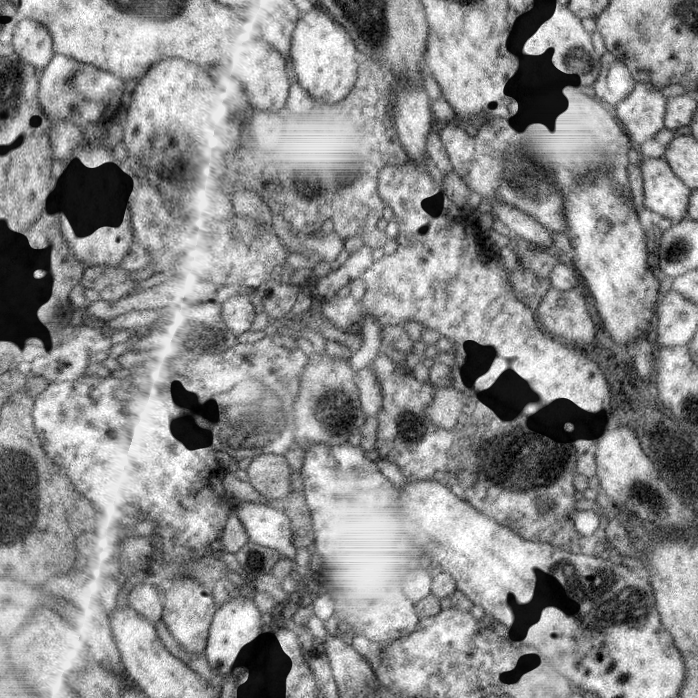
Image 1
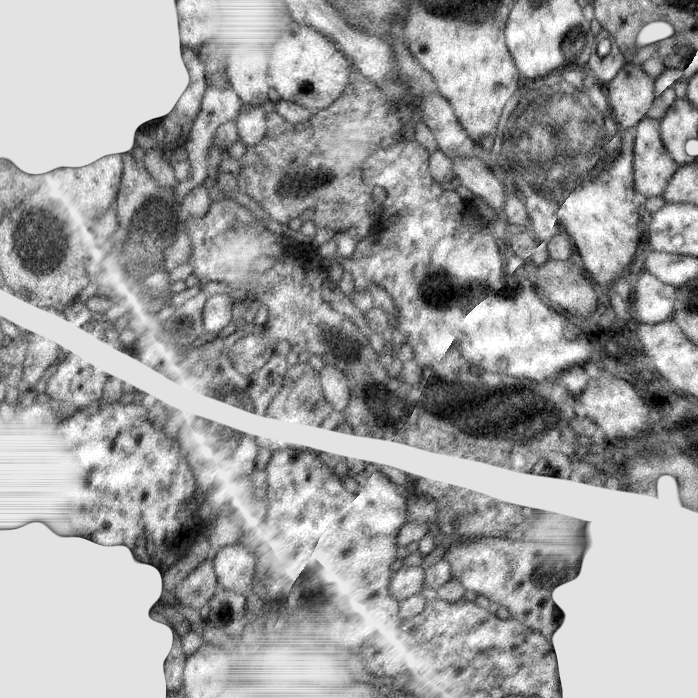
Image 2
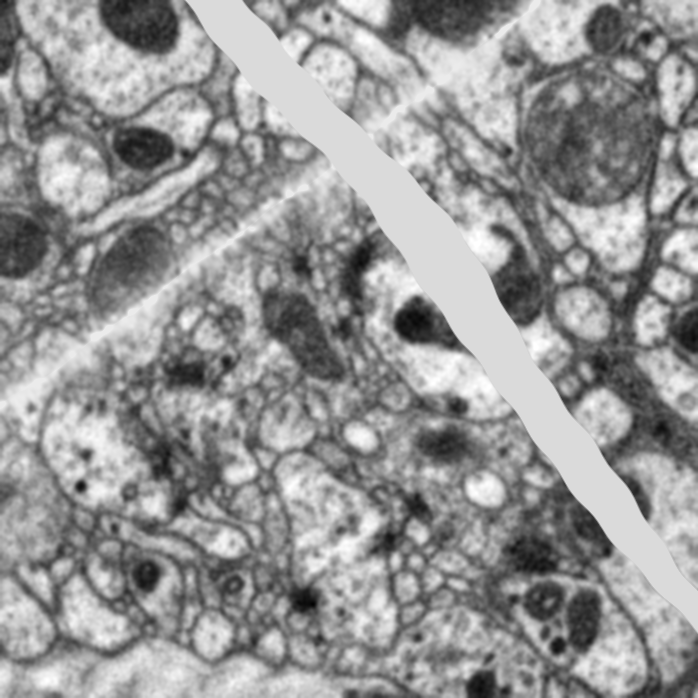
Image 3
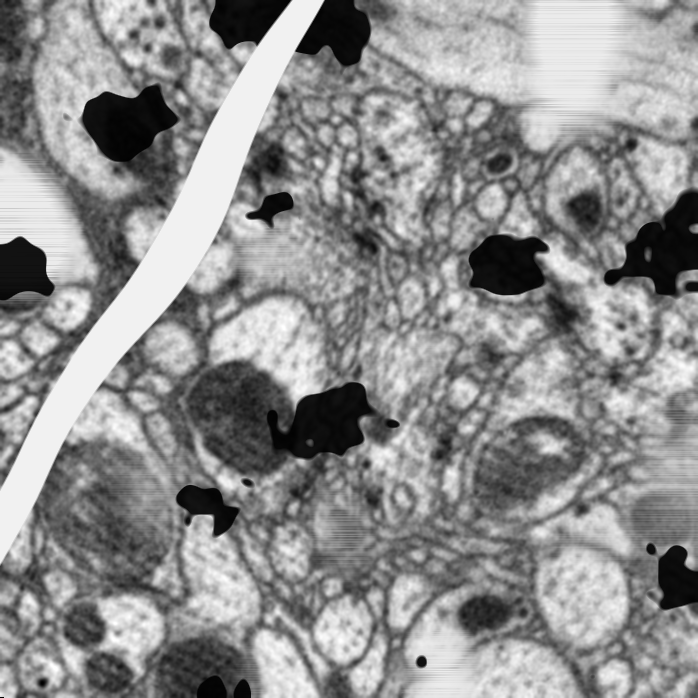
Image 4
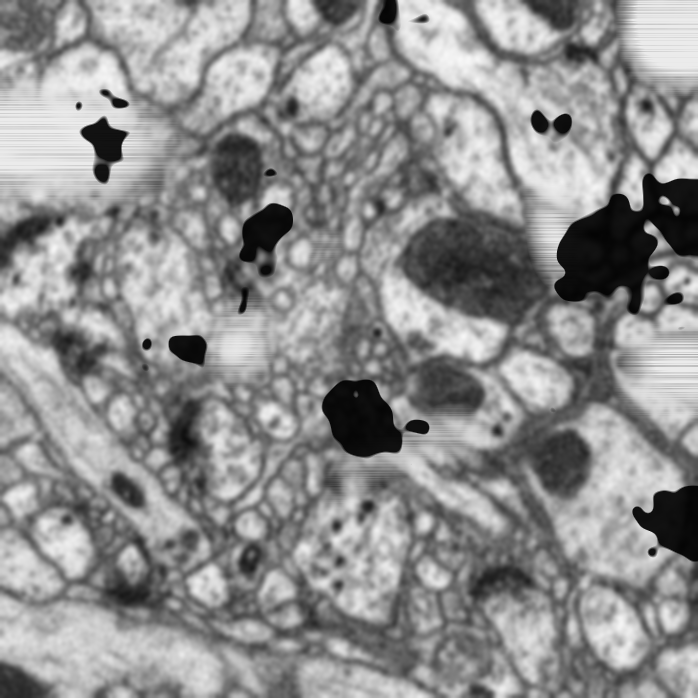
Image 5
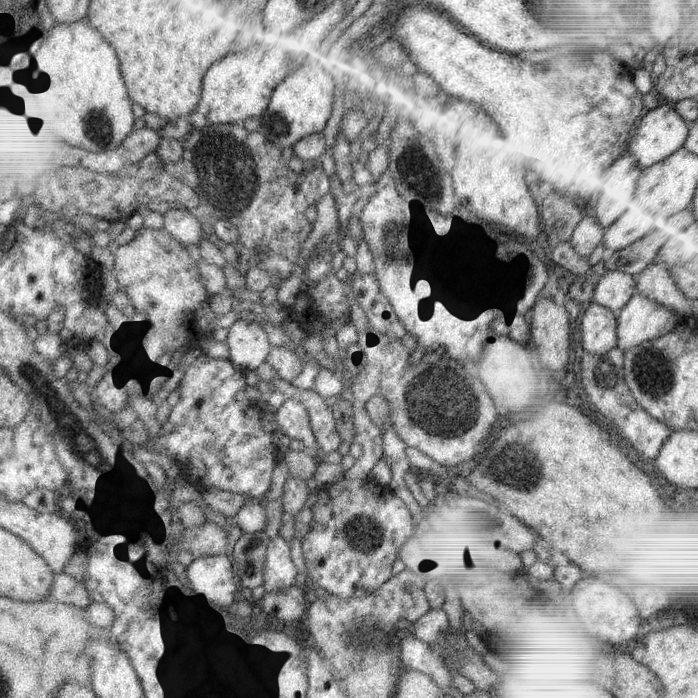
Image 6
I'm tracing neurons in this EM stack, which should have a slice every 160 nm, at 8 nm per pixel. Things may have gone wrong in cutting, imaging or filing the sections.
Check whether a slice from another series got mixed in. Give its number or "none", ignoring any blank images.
none

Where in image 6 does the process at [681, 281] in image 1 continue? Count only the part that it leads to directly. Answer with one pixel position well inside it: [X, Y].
[614, 289]

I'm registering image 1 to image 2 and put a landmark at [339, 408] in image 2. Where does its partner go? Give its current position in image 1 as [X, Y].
[360, 414]

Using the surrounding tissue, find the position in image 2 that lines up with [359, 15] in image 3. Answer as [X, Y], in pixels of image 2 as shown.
[348, 10]

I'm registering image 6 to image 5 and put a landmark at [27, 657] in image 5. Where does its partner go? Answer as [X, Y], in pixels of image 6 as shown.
[30, 664]

